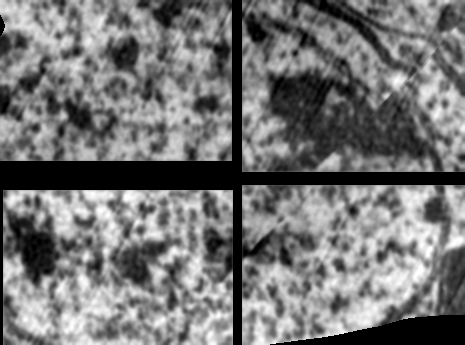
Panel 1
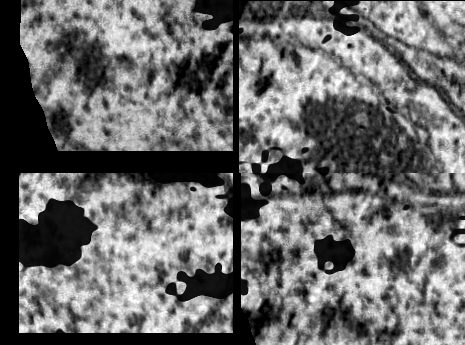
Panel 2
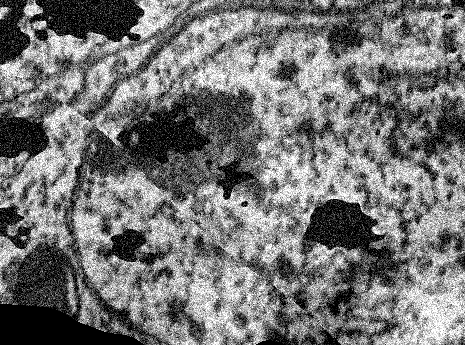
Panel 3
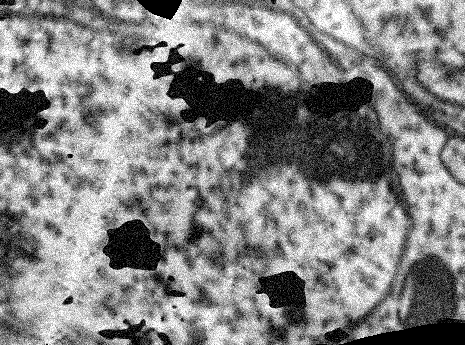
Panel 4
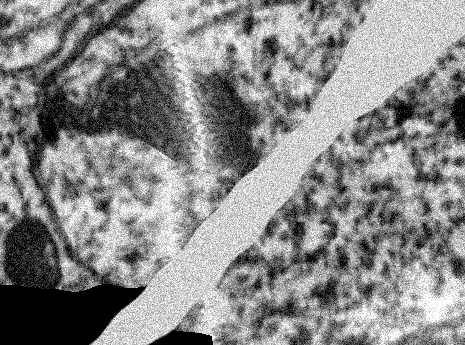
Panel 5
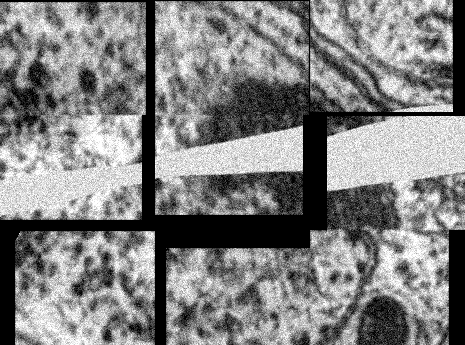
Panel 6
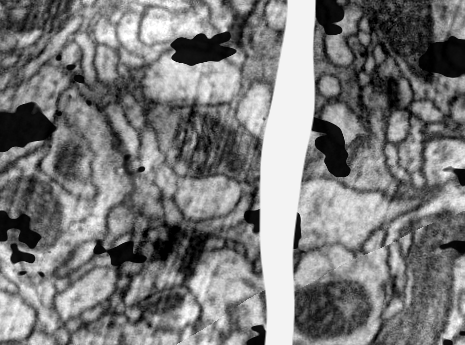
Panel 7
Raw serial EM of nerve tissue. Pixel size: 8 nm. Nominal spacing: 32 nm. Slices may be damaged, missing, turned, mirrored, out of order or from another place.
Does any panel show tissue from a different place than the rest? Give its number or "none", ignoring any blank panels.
7

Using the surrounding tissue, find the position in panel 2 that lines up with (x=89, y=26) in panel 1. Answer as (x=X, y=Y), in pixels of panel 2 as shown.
(x=362, y=233)

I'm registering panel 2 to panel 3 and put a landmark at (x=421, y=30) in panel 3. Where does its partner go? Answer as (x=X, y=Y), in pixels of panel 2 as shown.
(x=366, y=215)

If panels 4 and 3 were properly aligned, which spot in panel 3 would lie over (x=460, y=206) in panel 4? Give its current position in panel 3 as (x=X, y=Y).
(x=17, y=197)

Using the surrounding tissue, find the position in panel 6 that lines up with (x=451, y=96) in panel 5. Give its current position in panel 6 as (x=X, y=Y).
(x=46, y=62)

